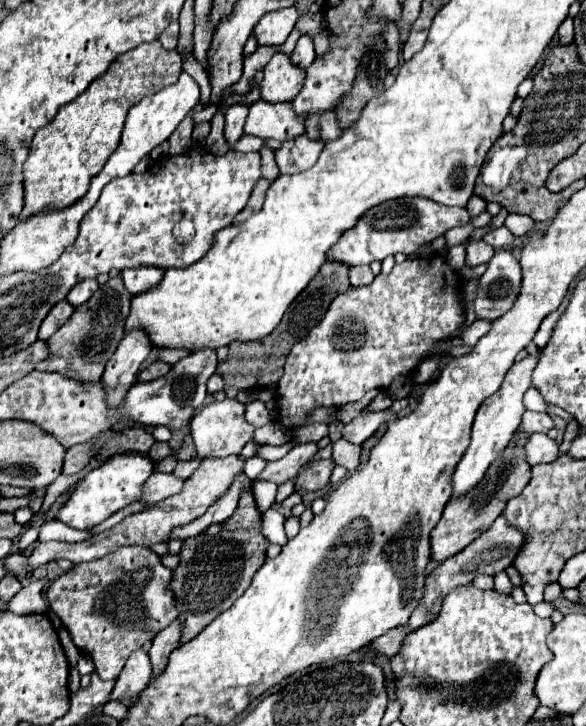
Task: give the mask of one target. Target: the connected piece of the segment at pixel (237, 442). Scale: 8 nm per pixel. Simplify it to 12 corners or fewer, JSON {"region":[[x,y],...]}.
{"region":[[236,399],[212,401],[190,423],[196,459],[228,457],[254,427]]}

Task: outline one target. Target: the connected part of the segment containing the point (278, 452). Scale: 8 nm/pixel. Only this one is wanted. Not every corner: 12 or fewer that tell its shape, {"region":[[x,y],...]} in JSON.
{"region":[[292,441],[282,447],[260,447],[258,457],[266,457],[268,461],[280,459],[294,447]]}

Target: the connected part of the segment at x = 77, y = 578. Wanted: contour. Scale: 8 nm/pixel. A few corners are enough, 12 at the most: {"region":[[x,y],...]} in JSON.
{"region":[[146,547],[74,565],[50,609],[100,679],[176,619]]}

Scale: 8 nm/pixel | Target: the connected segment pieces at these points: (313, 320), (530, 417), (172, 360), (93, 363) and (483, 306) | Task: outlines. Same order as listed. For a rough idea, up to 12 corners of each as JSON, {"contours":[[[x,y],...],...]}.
{"contours":[[[324,263],[264,339],[230,343],[216,373],[234,397],[282,377],[284,359],[350,289]],[[526,411],[514,441],[532,433],[548,433],[554,421],[548,413]],[[164,349],[157,360],[173,365],[189,354],[187,349]],[[108,279],[50,337],[36,365],[96,381],[124,335],[130,297]],[[508,249],[488,261],[474,297],[476,319],[504,315],[520,291]]]}

